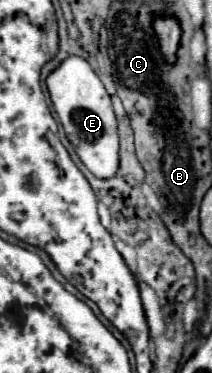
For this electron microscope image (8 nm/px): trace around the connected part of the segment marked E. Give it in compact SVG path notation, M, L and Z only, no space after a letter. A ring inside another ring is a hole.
M80 56L66 58L48 78L46 78L54 110L66 130L70 144L74 146L86 168L98 178L112 178L118 172L118 122L112 110L112 102L104 84L94 74L90 64Z

